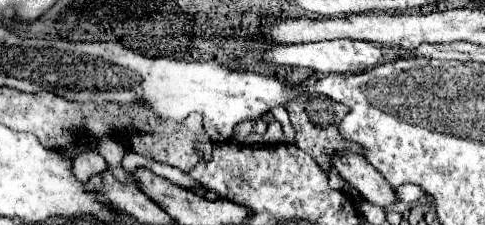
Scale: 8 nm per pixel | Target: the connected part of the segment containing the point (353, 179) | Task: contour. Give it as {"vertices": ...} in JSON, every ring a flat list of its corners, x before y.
{"vertices":[[351,152,333,154,333,166,337,168,339,176,347,180,365,200,379,206,397,202,395,190,363,156]]}

